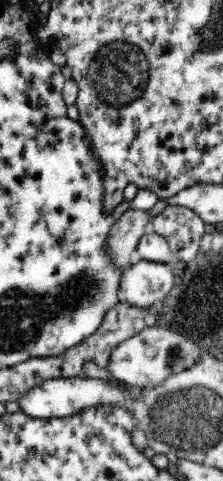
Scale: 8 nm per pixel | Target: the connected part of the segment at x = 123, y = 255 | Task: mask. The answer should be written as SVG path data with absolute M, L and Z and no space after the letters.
M130 209L110 229L106 252L118 266L128 268L131 265L129 255L137 249L138 243L146 233L146 227L152 220L153 216L148 210Z

